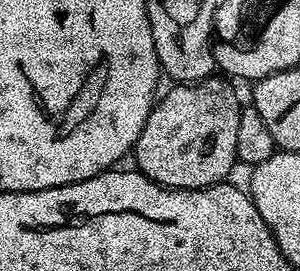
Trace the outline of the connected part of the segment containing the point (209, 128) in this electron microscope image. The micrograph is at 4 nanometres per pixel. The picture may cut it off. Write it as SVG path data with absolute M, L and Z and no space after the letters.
M219 75L205 77L202 81L172 84L170 86L172 89L169 90L164 97L162 94L162 96L156 100L155 107L151 110L149 119L145 119L145 127L141 127L141 135L137 139L133 150L133 158L135 157L135 162L133 162L134 168L138 170L138 172L145 174L149 180L156 181L159 185L164 185L166 189L207 189L210 185L226 182L228 180L227 172L229 172L234 165L237 165L235 155L237 151L237 119L239 118L241 108L241 100L239 101L238 95L235 94L234 87L230 84L234 85L230 80L224 79Z

